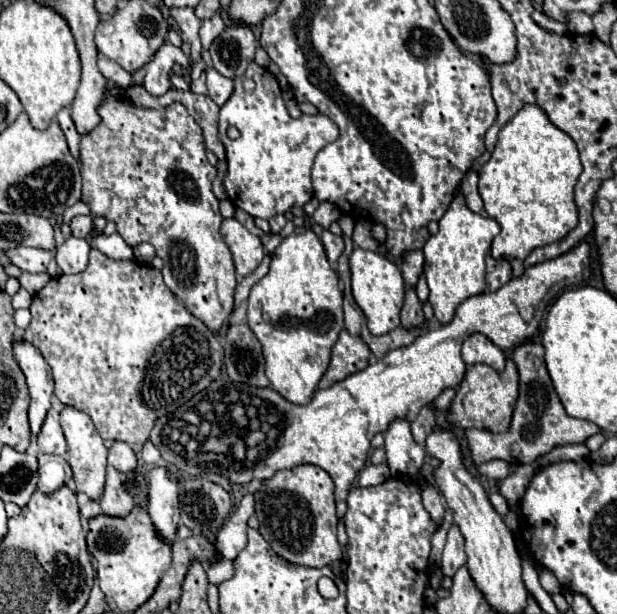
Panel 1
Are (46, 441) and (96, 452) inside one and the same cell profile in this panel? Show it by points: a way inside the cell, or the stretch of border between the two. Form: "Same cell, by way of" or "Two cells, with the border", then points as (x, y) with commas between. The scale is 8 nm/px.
Two cells, with the border (59, 412), (59, 422), (61, 423), (67, 443), (67, 451), (65, 456)

